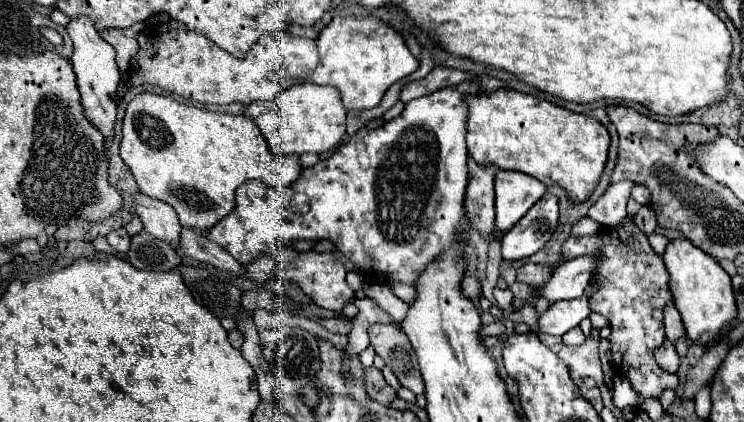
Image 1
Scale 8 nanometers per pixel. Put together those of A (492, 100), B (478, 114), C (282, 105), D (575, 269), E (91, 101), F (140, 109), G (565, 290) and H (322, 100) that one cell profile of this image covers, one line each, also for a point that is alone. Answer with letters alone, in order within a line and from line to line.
A B
C H
D G
E
F

